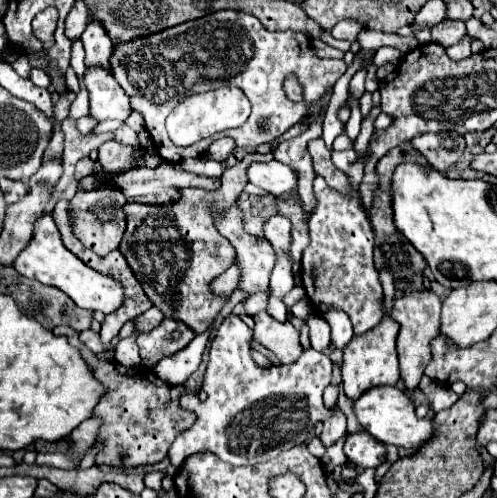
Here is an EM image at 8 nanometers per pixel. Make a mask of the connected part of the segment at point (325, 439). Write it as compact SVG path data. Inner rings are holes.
M336 412L330 420L324 422L324 430L320 434L320 442L324 444L324 448L330 448L334 442L344 438L346 434L348 434L348 430L346 430L346 416L342 412Z

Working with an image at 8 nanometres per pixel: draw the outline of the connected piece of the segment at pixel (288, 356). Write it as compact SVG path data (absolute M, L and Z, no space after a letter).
M268 314L254 316L254 340L268 348L282 364L292 364L304 352L298 330L290 322L278 322Z

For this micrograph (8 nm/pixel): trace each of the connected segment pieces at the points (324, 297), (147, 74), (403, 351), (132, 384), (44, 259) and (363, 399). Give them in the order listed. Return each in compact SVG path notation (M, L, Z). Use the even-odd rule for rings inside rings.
M322 176L312 182L314 190L314 210L310 214L310 246L302 256L302 286L314 310L320 314L330 308L340 308L348 314L354 334L364 334L382 318L382 284L374 268L372 250L374 234L366 212L360 208L356 196L340 196L336 190L328 188Z
M218 10L204 18L184 22L162 30L160 34L148 34L134 38L132 42L116 42L110 58L112 76L132 100L132 110L140 112L146 130L156 146L156 152L166 162L180 162L184 158L200 156L208 148L208 142L198 142L190 148L170 148L170 138L164 128L166 116L186 96L208 92L220 86L244 88L244 94L252 102L252 114L242 128L224 132L236 140L238 146L260 146L272 142L296 122L300 122L308 104L316 102L326 88L346 72L342 60L320 60L312 54L308 36L300 32L270 32L260 20L238 10ZM294 74L300 80L304 102L292 102L284 94L284 80Z
M406 292L400 300L394 302L392 318L400 322L398 332L398 360L400 360L400 378L406 384L406 390L416 390L420 378L424 376L424 366L432 360L430 344L440 336L440 298L432 292Z
M84 344L78 350L86 364L92 368L94 378L106 386L106 394L94 408L94 418L100 418L102 424L98 428L94 446L90 446L86 452L92 452L96 446L100 446L96 452L96 464L122 470L162 462L168 456L168 448L172 446L174 438L196 422L196 414L182 408L180 398L184 394L198 396L200 390L188 388L184 384L170 386L158 380L152 368L146 366L126 368L118 362L100 362L96 354L90 352Z
M42 214L34 222L34 234L28 240L28 246L14 260L14 268L16 268L18 274L22 274L22 276L26 276L30 280L38 280L42 284L60 288L80 308L100 310L104 314L110 314L122 304L122 298L124 298L124 290L122 290L120 282L92 270L78 256L74 256L68 248L64 248L64 242L60 238L60 230L58 230L52 214Z
M376 386L366 390L358 400L354 400L352 410L362 424L362 428L372 434L376 440L394 444L394 446L418 446L422 442L428 442L434 436L434 422L432 420L418 420L414 412L414 404L410 396L404 390L398 390L394 386Z

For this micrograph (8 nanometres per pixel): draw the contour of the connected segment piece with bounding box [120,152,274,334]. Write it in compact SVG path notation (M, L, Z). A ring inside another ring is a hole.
M271 152L246 154L236 166L224 170L224 180L218 190L184 188L178 202L168 202L162 206L128 202L124 206L128 226L120 252L136 274L136 280L142 284L146 296L164 314L164 318L182 320L194 330L194 334L208 330L218 310L224 306L224 298L216 298L208 284L234 262L234 248L230 240L216 230L216 218L224 216L224 212L244 190L246 166L250 162L269 162L273 159Z

